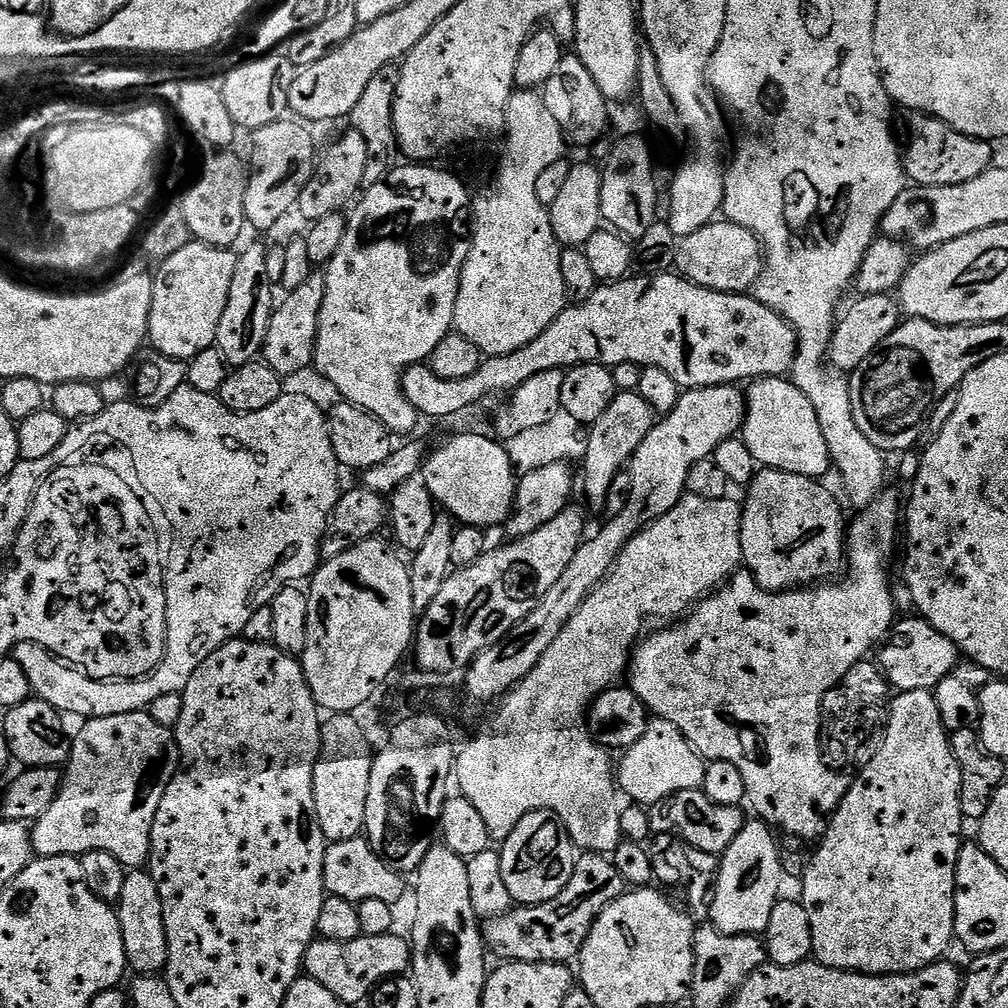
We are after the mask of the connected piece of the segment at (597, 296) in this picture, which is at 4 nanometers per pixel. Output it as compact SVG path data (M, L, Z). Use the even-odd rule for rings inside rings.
M661 272L658 276L632 274L623 280L601 283L590 298L579 301L575 306L564 307L558 318L554 318L554 322L550 322L550 326L546 326L534 342L522 346L522 350L481 359L480 368L468 378L440 378L427 363L421 362L407 368L400 381L406 402L410 402L421 417L444 420L447 416L456 416L474 407L487 396L496 396L499 392L512 393L522 386L522 382L534 378L534 374L559 368L567 370L577 364L607 366L611 360L617 360L619 364L638 364L641 369L666 370L666 374L670 374L670 378L674 378L674 382L678 382L684 390L721 388L723 384L740 382L736 380L751 382L762 376L787 377L796 357L796 341L796 332L784 321L784 317L767 308L755 295L700 288L672 272Z

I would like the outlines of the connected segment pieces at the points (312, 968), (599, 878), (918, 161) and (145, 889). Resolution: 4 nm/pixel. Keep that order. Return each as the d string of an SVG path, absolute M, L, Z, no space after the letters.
M389 934L387 936L365 936L361 935L353 940L346 942L338 942L337 940L325 940L317 938L313 940L312 945L306 950L304 955L303 971L310 978L314 978L318 982L322 982L322 986L326 986L326 990L330 990L330 994L334 994L334 998L338 998L341 1005L360 1004L369 999L373 988L386 979L403 976L411 969L412 966L412 946L407 939L404 940L397 934Z
M584 852L577 859L570 882L566 882L566 890L562 890L562 894L558 894L558 898L541 904L516 906L503 912L500 916L485 919L482 924L484 943L491 951L493 948L498 955L504 956L500 958L508 962L521 960L531 964L563 964L575 961L580 955L582 946L586 942L598 914L602 914L602 910L606 910L606 906L610 906L610 902L623 896L625 891L626 885L615 859L599 852Z
M923 114L909 115L908 120L908 148L903 149L904 170L907 179L913 185L922 188L937 188L939 184L961 184L962 182L970 182L970 178L978 178L983 172L993 167L992 160L993 145L986 140L976 140L973 136L962 134L958 130L954 130L946 122L942 122L933 116L925 116Z
M132 870L124 877L118 901L118 915L122 926L122 942L126 946L128 967L136 974L160 974L168 964L166 922L162 914L162 898L151 872Z

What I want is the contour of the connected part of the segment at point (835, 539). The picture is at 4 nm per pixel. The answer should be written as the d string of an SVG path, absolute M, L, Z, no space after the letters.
M761 467L751 484L747 485L748 497L742 500L742 564L751 572L758 586L766 591L786 592L817 582L828 582L845 571L846 519L831 490L822 485L820 480L765 467Z

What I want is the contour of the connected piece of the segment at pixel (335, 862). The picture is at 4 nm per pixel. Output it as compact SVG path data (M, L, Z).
M363 835L346 842L329 843L324 855L324 890L329 896L346 898L346 902L359 906L370 898L396 906L404 896L405 877L397 872L387 860L383 860Z

